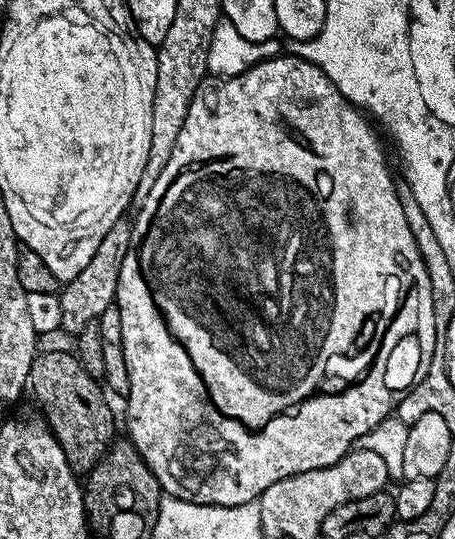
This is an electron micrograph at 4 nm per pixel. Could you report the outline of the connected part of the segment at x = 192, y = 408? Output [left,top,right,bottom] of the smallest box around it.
[115,55,437,507]

